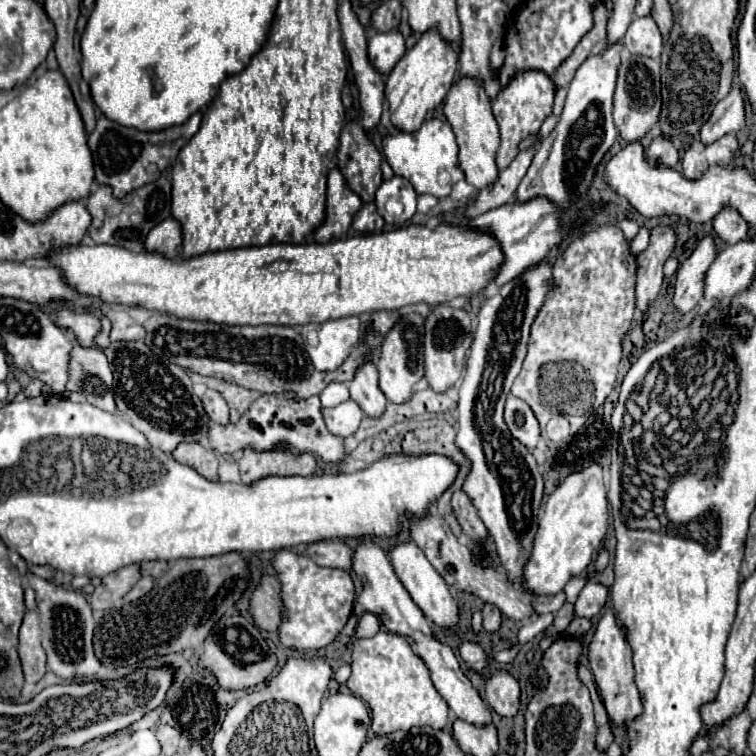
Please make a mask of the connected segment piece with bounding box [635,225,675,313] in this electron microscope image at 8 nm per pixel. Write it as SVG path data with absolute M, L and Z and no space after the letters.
M671 227L651 229L651 243L647 251L637 255L637 291L635 303L639 313L647 313L649 305L657 299L663 285L663 265L675 247L675 233Z

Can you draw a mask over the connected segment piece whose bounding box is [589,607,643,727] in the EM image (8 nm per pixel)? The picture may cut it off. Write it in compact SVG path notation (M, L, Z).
M609 607L595 629L595 635L589 643L589 665L595 677L595 683L599 687L599 693L603 697L607 715L613 723L617 723L619 727L623 727L623 723L627 723L627 719L635 719L635 715L639 715L639 711L643 711L641 699L639 699L639 691L635 687L633 681L633 663L631 663L631 647L627 643L627 635L625 629L617 625L617 613L613 607Z

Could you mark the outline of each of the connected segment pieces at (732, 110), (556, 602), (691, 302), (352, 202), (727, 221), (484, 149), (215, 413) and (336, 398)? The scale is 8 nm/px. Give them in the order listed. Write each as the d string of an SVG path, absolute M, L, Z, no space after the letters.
M737 87L729 91L729 95L717 103L711 119L701 127L699 141L703 145L711 145L723 135L737 133L745 127L745 109L743 109L743 95Z
M561 591L557 597L533 597L533 603L535 603L535 611L555 615L561 609L561 605L565 603L565 593Z
M705 237L699 241L693 255L679 267L671 301L677 313L689 313L703 299L703 271L707 271L707 263L711 263L715 255L717 251L713 237Z
M339 171L329 173L327 181L327 207L325 207L325 219L321 227L313 231L313 237L317 243L329 243L339 239L353 223L353 217L361 209L363 201L353 193L347 191L347 185L343 183L343 175Z
M725 207L713 217L713 231L719 239L733 245L747 237L747 223L735 209Z
M457 79L449 89L445 99L445 117L453 127L459 145L459 163L465 173L465 181L475 189L485 189L497 181L499 169L495 165L495 153L499 149L499 125L491 113L491 101L483 95L483 87L479 83L471 83L471 79Z
M207 389L205 395L201 397L201 401L203 401L203 407L205 407L207 415L211 417L211 421L215 421L219 425L229 423L229 407L227 407L227 401L223 399L223 395L219 391Z
M329 383L323 389L323 393L319 395L319 399L321 399L323 407L335 407L335 405L349 399L349 389L345 383Z

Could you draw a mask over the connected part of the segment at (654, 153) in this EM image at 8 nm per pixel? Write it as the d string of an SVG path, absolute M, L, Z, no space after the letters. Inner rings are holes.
M659 135L659 137L653 139L653 143L651 143L649 151L647 151L647 161L651 165L661 163L663 167L675 167L677 161L679 161L679 155L677 155L677 149L673 147L673 143Z

